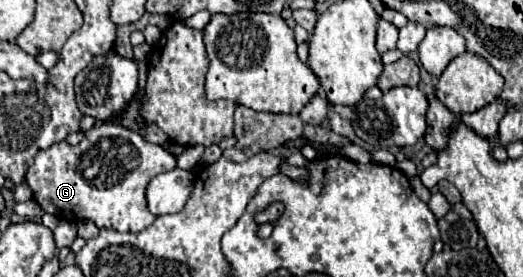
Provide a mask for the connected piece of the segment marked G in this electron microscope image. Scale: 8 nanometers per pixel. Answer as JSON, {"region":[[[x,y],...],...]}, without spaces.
{"region":[[[97,124],[85,132],[77,146],[57,142],[47,150],[39,150],[25,180],[37,204],[59,220],[93,220],[97,228],[141,232],[155,220],[145,200],[149,180],[175,166],[173,154],[147,142],[139,132],[121,124]]]}

